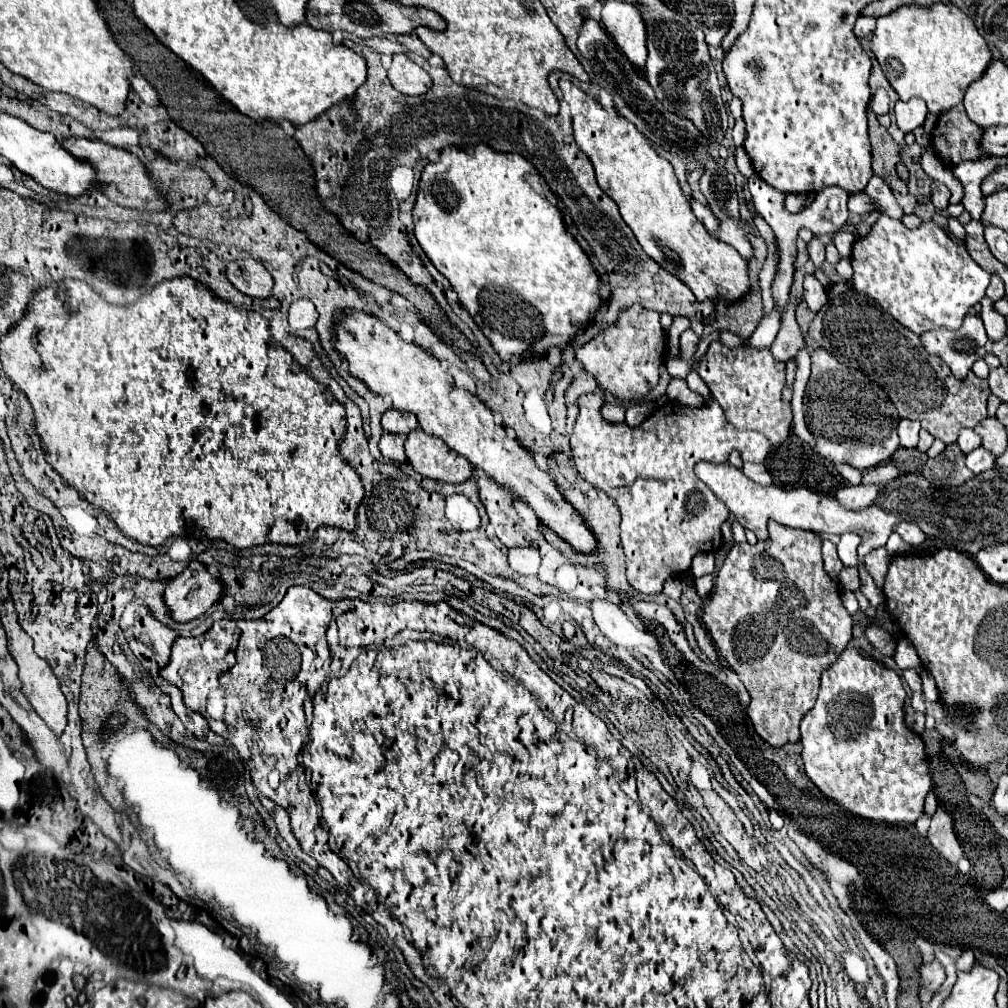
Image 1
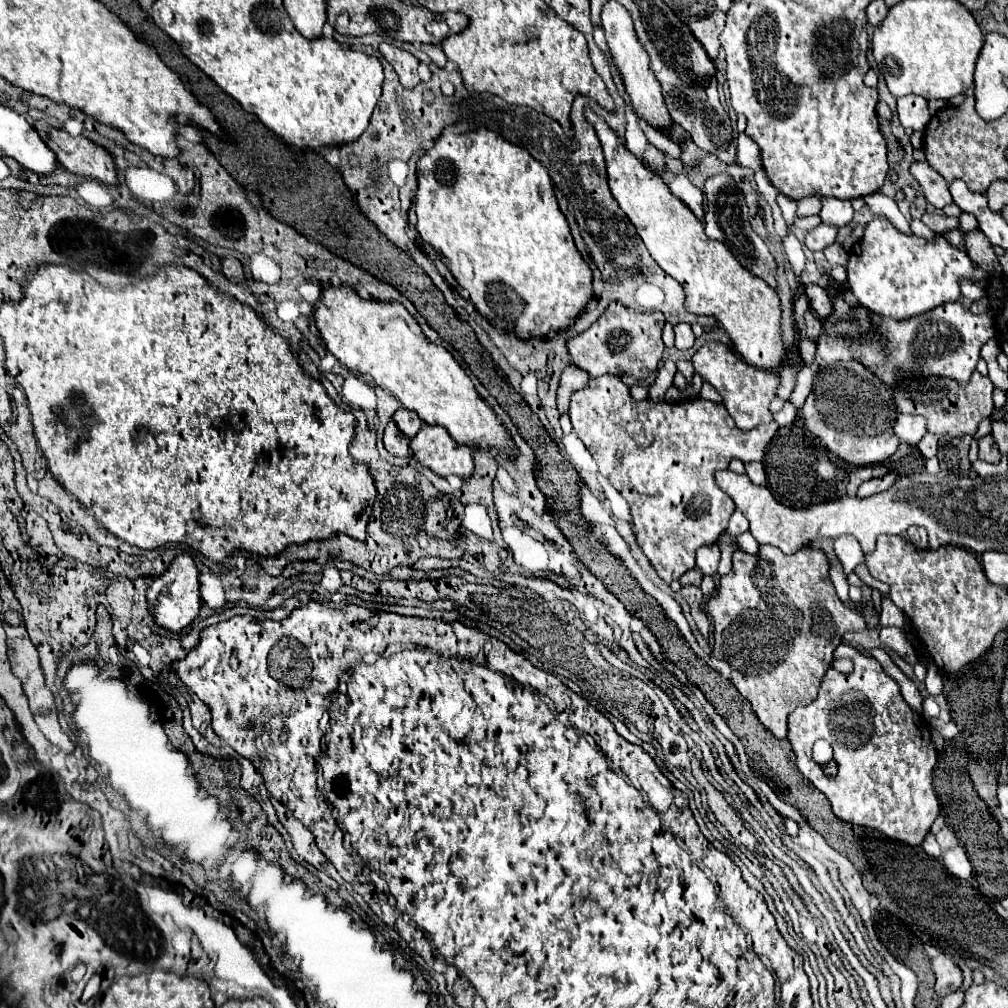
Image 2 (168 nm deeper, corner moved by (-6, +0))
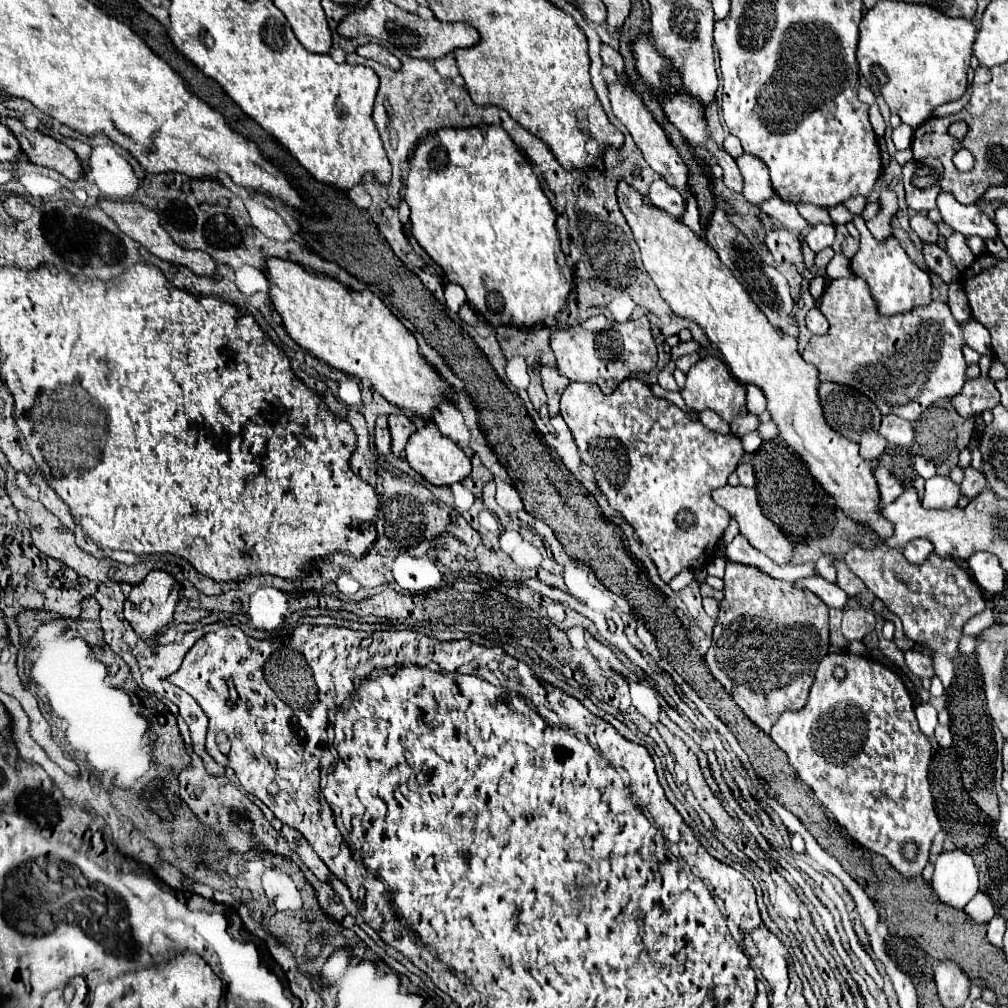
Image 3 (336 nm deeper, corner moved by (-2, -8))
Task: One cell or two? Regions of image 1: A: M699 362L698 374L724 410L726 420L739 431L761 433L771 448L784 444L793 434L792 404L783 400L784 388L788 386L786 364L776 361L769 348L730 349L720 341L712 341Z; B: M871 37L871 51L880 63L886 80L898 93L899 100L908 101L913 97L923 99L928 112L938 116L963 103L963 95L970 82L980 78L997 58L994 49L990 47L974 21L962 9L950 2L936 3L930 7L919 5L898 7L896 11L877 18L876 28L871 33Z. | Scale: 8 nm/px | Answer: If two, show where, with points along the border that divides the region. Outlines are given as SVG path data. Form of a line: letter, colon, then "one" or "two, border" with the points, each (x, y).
A: one
B: one

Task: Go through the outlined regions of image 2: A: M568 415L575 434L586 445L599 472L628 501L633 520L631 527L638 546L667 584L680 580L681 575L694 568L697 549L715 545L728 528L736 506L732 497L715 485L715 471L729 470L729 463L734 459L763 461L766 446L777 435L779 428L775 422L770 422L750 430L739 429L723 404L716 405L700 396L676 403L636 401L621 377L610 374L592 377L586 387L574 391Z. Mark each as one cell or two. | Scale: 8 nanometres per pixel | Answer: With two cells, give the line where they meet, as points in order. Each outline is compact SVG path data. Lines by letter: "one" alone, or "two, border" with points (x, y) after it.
A: one

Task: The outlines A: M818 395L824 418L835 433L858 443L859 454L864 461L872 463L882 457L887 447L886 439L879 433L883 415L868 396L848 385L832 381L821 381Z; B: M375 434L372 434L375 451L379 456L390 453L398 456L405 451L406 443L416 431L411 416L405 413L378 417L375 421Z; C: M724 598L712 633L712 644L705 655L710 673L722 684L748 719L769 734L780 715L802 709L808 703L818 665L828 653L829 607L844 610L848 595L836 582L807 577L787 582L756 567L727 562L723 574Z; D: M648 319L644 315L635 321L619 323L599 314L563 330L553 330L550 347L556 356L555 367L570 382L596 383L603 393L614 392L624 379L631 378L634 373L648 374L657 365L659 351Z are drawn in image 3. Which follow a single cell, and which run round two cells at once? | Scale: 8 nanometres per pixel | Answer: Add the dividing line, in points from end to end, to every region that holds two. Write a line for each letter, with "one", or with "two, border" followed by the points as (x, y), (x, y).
A: one
B: two, border (387, 416), (386, 420), (391, 442), (390, 449), (392, 452)
C: two, border (795, 582), (800, 588), (811, 590), (828, 608)
D: one

